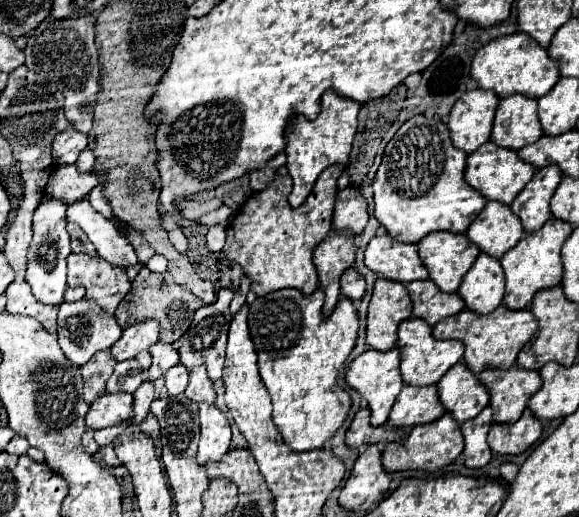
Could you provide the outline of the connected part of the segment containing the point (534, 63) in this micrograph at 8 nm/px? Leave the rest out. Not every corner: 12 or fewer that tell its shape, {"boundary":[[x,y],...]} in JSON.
{"boundary":[[525,32],[477,50],[479,88],[541,98],[559,64]]}

